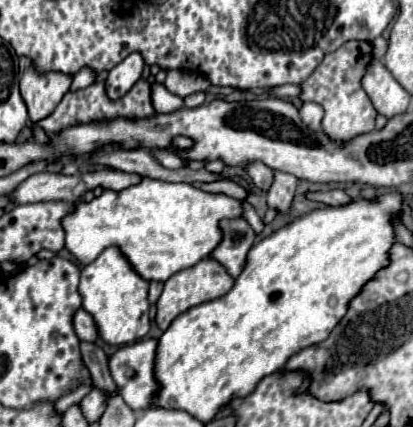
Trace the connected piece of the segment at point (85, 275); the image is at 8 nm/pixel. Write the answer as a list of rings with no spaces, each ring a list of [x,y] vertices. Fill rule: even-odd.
[[[117,246],[103,250],[103,254],[95,262],[83,268],[79,284],[79,292],[83,296],[83,310],[87,310],[95,318],[99,336],[107,344],[115,346],[133,344],[149,332],[151,322],[149,322],[147,288],[149,282],[135,272],[131,262]]]

